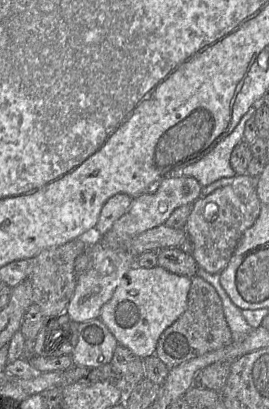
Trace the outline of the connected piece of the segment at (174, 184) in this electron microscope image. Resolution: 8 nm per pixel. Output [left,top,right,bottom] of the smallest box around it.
[66,177,202,323]

